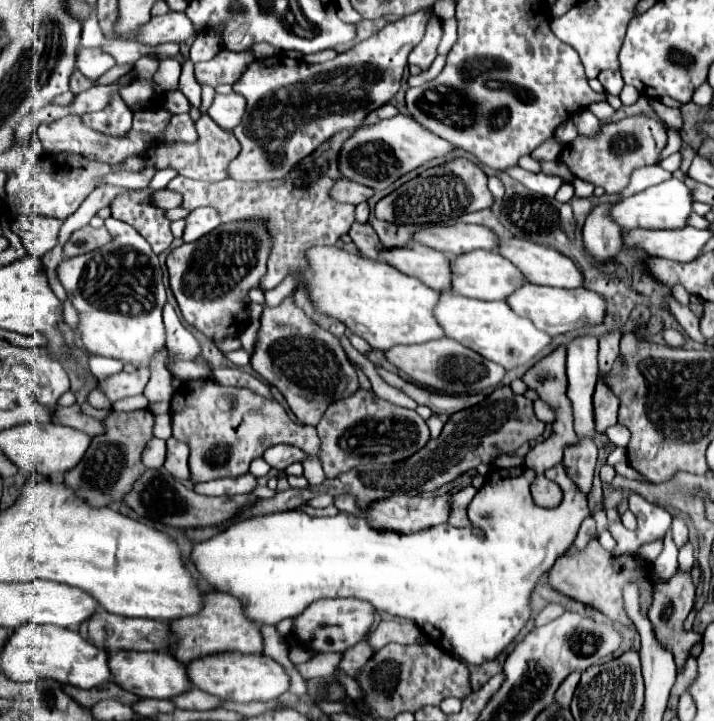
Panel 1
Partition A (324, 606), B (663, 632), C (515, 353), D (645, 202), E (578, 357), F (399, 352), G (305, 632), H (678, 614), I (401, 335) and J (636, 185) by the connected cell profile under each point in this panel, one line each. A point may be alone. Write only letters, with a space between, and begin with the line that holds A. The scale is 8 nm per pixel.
A G
B H
C
D
E
F
I
J

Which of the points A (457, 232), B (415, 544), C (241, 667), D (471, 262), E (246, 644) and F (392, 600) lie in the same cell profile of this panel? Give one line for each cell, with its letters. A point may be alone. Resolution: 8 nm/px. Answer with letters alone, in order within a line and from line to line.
A
B F
C
D
E

